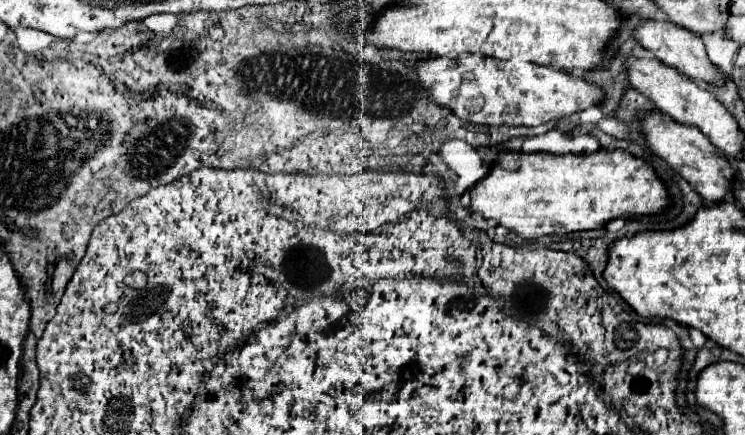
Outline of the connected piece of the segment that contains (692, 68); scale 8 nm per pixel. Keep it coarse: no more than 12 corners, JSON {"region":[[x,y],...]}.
{"region":[[648,20],[634,36],[692,80],[726,82],[700,36]]}

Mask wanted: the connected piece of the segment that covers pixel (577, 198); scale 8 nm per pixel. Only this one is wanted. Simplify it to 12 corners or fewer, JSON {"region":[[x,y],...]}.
{"region":[[624,150],[502,152],[470,210],[532,240],[660,214]]}

